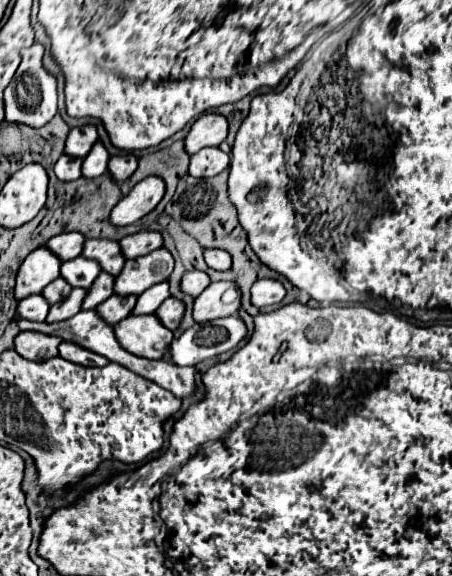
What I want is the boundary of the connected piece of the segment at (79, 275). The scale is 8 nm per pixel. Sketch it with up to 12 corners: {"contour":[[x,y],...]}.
{"contour":[[76,257],[62,263],[72,287],[88,289],[100,273],[96,261]]}

